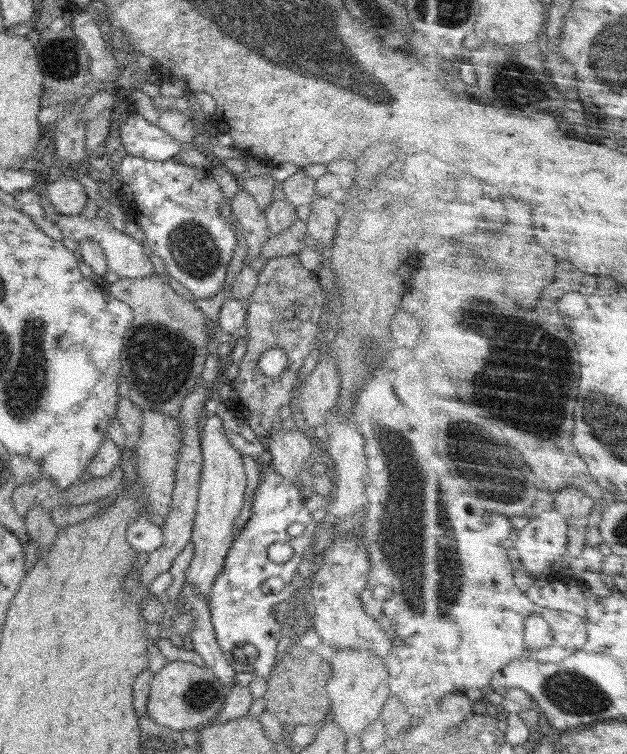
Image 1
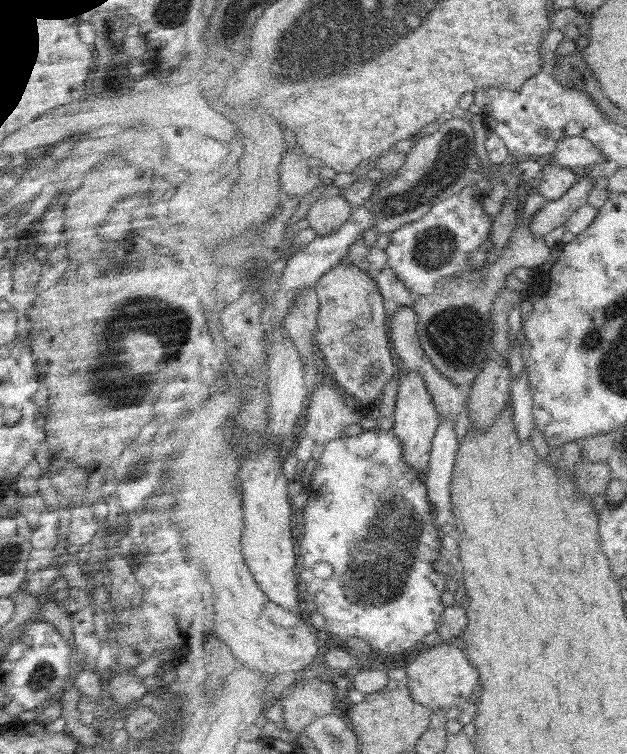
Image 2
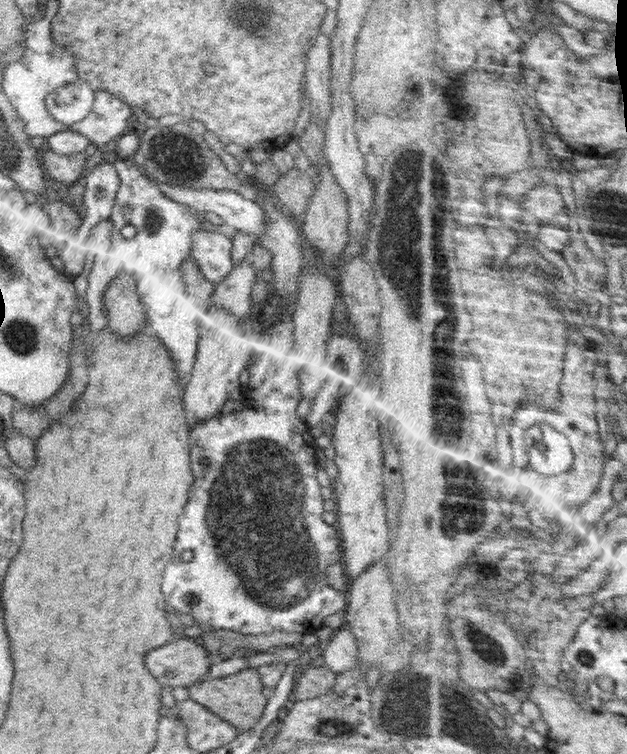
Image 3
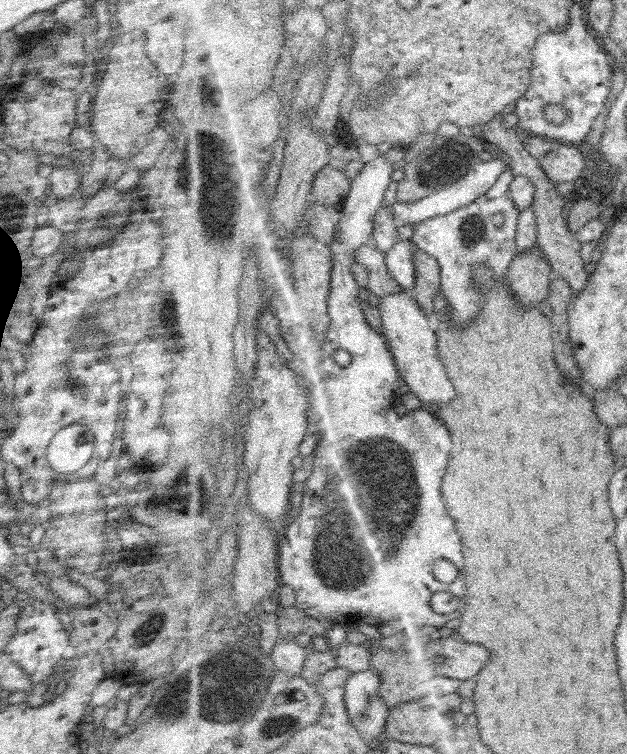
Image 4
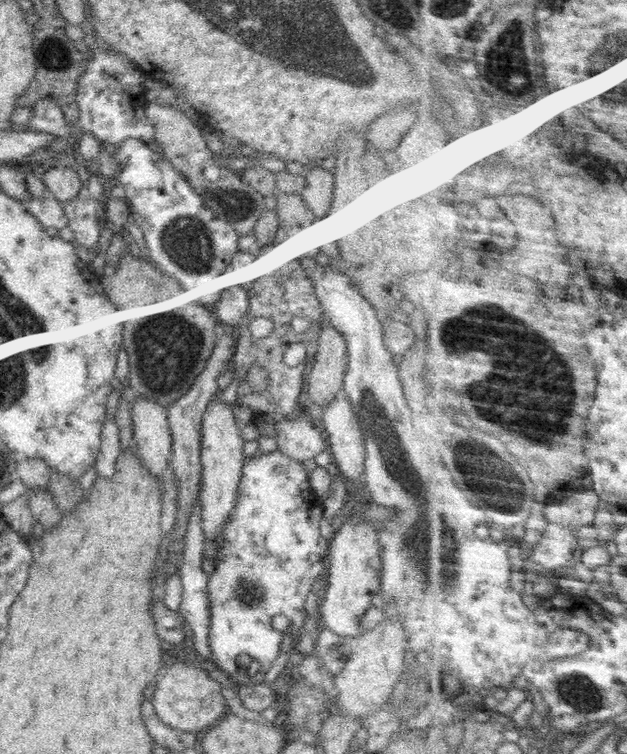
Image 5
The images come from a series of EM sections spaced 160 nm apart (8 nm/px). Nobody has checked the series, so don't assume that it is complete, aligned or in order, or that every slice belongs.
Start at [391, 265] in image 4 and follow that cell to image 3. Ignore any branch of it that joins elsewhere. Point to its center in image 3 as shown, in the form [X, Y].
[213, 253]

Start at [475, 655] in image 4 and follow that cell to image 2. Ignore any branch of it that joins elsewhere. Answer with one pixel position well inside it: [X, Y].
[441, 678]

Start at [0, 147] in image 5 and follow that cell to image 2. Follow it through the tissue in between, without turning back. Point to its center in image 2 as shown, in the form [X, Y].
[572, 152]

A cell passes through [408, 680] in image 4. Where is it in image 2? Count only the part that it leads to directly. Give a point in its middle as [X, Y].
[386, 723]

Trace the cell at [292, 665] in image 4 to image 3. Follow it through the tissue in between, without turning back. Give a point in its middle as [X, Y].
[340, 654]

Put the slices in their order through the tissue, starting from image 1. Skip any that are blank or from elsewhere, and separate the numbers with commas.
1, 5, 2, 3, 4

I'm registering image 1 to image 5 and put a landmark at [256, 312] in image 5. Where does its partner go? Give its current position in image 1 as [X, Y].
[254, 307]

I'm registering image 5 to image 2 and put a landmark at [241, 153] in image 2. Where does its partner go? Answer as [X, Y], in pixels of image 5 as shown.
[380, 140]

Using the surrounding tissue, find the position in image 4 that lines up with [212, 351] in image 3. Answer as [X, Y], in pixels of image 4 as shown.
[420, 355]

